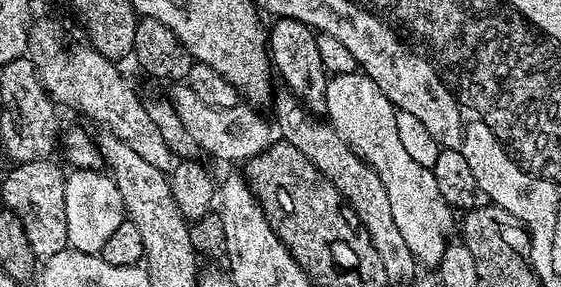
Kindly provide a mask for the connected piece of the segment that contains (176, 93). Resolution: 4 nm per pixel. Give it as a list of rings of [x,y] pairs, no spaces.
[[[174,84],[169,87],[168,99],[173,104],[184,124],[185,131],[195,140],[203,155],[211,154],[222,162],[245,163],[260,156],[269,148],[272,141],[271,123],[261,118],[259,111],[249,104],[239,104],[232,108],[208,108],[204,100],[196,97],[196,92],[185,84]]]

